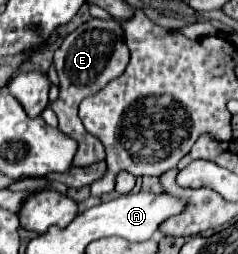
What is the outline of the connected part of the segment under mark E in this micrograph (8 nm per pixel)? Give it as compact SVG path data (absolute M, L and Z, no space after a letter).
M91 18L89 22L77 26L61 42L61 46L55 50L53 64L55 64L57 76L59 76L59 98L55 102L49 102L49 106L59 118L59 130L79 142L79 150L77 150L77 154L73 158L73 166L91 166L91 164L101 162L105 158L103 144L99 142L99 138L91 136L83 128L83 124L81 124L81 120L77 116L77 108L79 108L83 98L97 94L113 78L121 76L127 62L129 62L129 50L125 46L123 30L121 30L117 20Z

